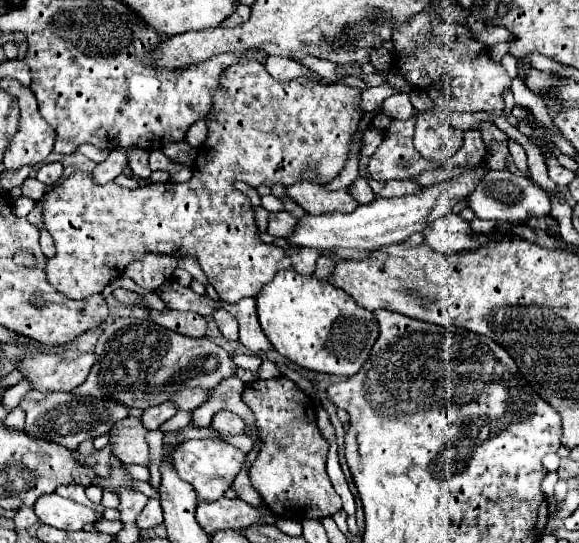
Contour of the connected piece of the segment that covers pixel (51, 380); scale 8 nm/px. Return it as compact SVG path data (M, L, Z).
M67 350L63 356L31 352L17 362L17 370L23 372L33 390L71 392L87 378L93 362L95 356L87 352Z

